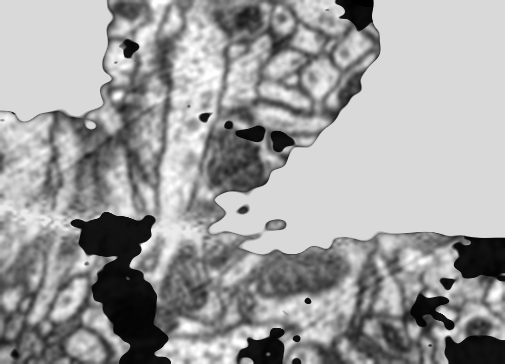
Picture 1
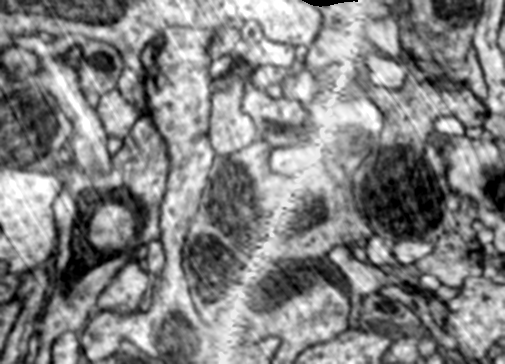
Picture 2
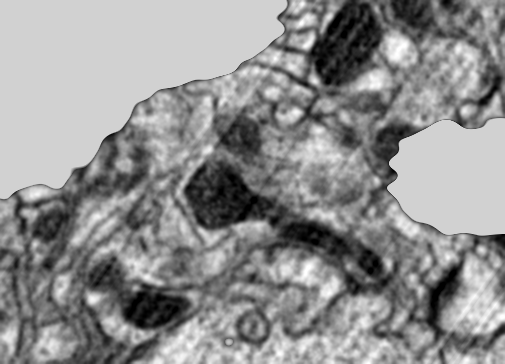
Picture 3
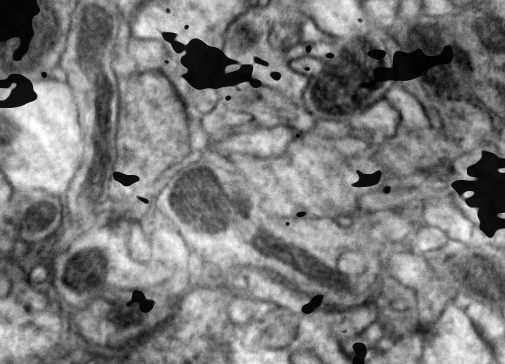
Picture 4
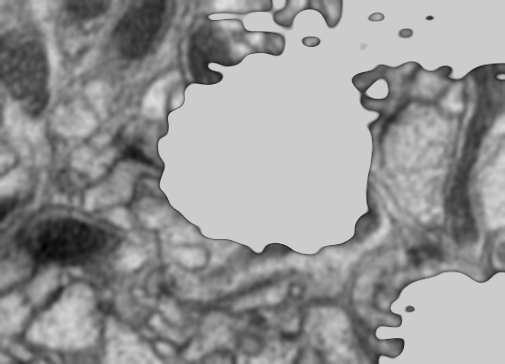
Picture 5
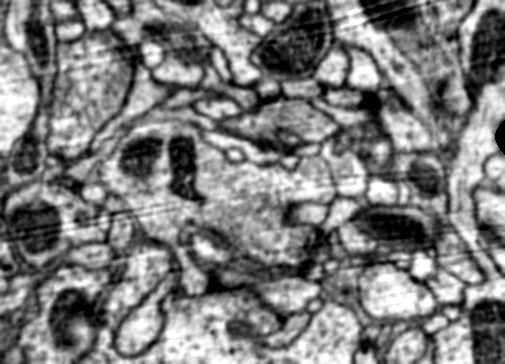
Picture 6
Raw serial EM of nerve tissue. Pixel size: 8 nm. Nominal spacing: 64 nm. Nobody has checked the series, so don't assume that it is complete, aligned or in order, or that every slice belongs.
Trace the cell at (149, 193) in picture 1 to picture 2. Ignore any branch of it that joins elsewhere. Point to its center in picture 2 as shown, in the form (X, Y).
(155, 255)

